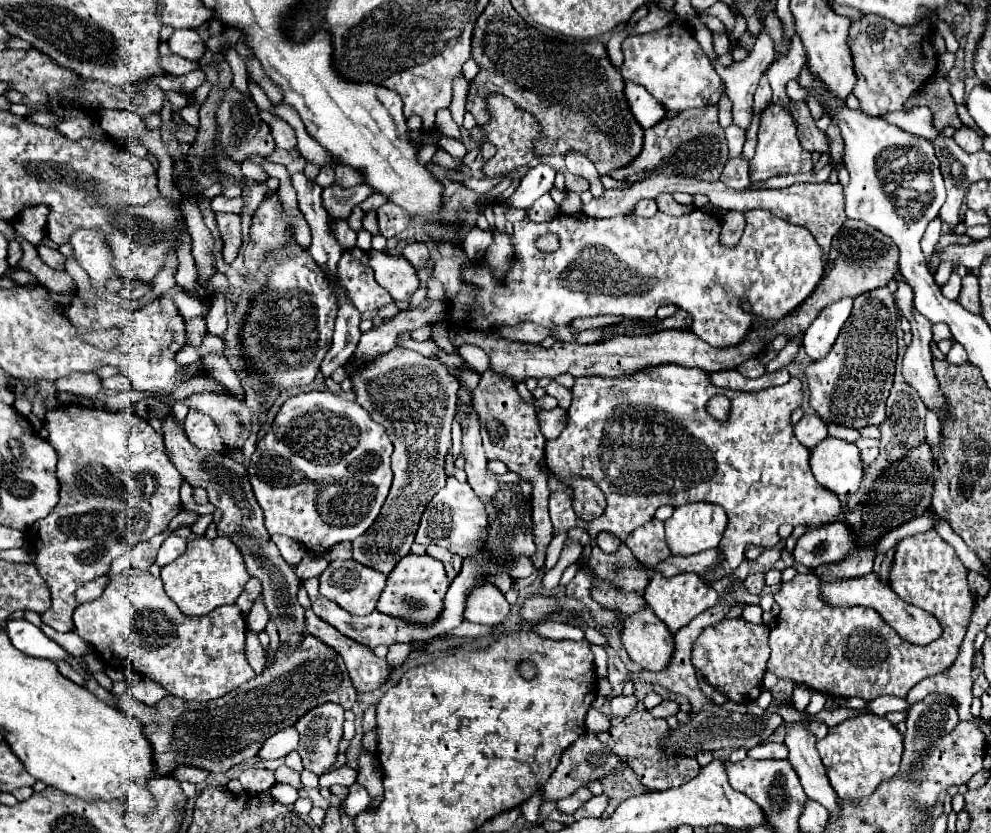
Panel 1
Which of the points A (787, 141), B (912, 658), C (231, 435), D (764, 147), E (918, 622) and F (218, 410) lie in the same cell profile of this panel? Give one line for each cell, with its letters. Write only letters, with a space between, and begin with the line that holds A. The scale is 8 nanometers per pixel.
A D
B
C F
E

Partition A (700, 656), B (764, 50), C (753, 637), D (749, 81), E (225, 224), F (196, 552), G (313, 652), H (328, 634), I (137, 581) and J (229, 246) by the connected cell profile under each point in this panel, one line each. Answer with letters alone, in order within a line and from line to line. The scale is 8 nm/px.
A C
B D
E J
F
G
H
I

